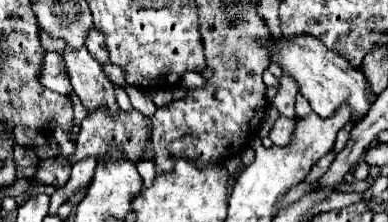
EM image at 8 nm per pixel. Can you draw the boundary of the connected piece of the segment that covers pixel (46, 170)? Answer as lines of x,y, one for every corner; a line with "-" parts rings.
48,158
42,160
36,174
34,174
34,182
40,184
52,184
52,186
64,186
68,182
70,174
70,166
66,166
66,162
62,158

